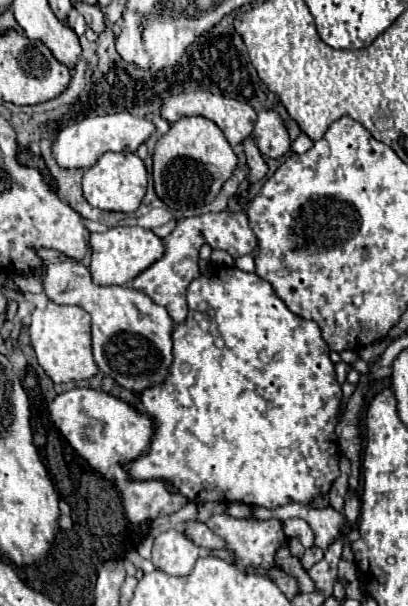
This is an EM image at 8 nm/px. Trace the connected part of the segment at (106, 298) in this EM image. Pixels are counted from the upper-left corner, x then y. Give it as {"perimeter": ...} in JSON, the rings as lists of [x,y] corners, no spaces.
{"perimeter":[[[34,248],[36,256],[40,258],[40,272],[36,274],[38,280],[42,282],[44,294],[56,302],[56,304],[74,304],[84,308],[92,316],[92,348],[94,348],[94,362],[96,366],[112,376],[120,386],[132,390],[132,392],[142,392],[154,384],[164,382],[168,374],[168,366],[172,362],[172,318],[168,316],[166,308],[158,306],[152,302],[144,292],[128,288],[128,286],[98,286],[92,282],[90,270],[80,264],[78,260],[70,256],[62,256],[56,250],[50,248]]]}

